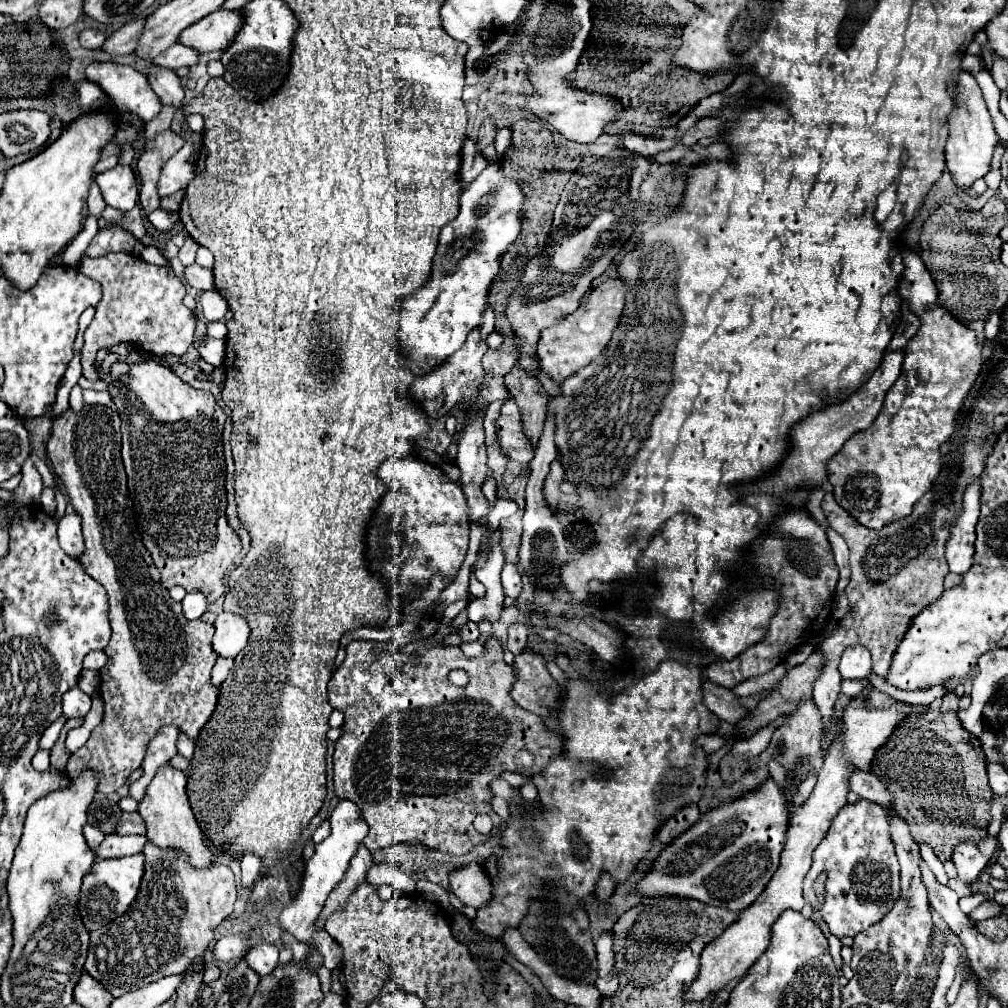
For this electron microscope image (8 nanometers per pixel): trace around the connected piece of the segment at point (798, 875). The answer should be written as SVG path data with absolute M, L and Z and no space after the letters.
M867 691L859 693L847 707L845 711L849 711L845 715L843 721L843 739L839 743L833 743L831 749L825 755L823 767L817 773L817 785L813 789L813 793L809 795L809 799L799 805L793 811L789 829L787 829L787 843L785 849L781 853L781 863L779 869L775 871L775 875L771 877L771 881L767 883L767 887L763 889L763 893L759 895L759 899L755 903L751 903L751 907L743 909L739 913L739 919L735 923L731 923L731 927L727 927L723 931L723 935L719 935L715 941L711 941L703 953L701 953L701 965L699 965L699 975L697 979L691 983L691 987L683 993L683 1001L687 1003L695 1003L695 1001L705 1001L709 997L715 997L729 981L739 979L747 973L747 969L751 967L751 963L755 963L759 959L759 955L767 949L769 945L769 935L771 935L771 925L775 923L775 919L787 909L795 909L801 911L805 901L803 901L803 879L805 873L811 867L811 853L815 851L815 847L821 843L821 839L825 837L831 819L835 817L835 813L847 803L847 777L849 771L853 767L869 771L871 769L871 759L875 755L875 751L889 739L889 735L893 733L893 729L907 717L907 715L921 715L921 711L925 709L923 705L917 707L917 711L911 711L907 707L893 707L893 709L869 709L863 705L863 697L867 695Z

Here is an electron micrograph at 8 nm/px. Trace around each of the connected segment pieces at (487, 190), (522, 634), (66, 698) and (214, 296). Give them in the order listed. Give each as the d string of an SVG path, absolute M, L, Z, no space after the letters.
M499 161L489 163L471 187L463 191L459 215L439 233L431 279L421 291L403 301L397 345L407 351L407 365L415 375L445 363L461 349L467 333L483 321L489 289L503 271L503 255L521 237L525 201L523 181L503 175Z
M514 623L508 628L507 649L519 655L528 645L528 630L524 623Z
M77 687L67 691L67 695L63 695L63 717L65 719L85 717L89 709L91 709L91 699Z
M205 291L199 297L203 317L207 321L221 321L227 313L227 301L217 291Z

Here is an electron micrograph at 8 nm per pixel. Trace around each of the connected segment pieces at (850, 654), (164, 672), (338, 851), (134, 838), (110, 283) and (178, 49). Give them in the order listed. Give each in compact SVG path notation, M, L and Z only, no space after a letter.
M863 645L847 647L841 655L839 673L843 679L863 679L871 673L871 655Z
M85 405L81 411L67 407L65 413L53 419L51 437L47 441L47 459L63 483L69 503L83 519L85 553L79 561L85 571L107 589L109 621L113 629L111 641L103 649L109 659L99 671L99 693L105 703L103 721L91 731L89 741L69 757L67 773L75 775L85 767L97 769L101 775L99 793L109 795L127 785L129 775L141 767L149 741L163 725L177 725L193 743L197 743L199 731L205 727L207 719L211 719L219 697L219 685L211 683L211 669L219 657L211 647L215 627L211 623L185 619L181 603L173 601L169 589L163 589L161 583L153 581L149 575L149 565L143 557L145 545L131 513L133 503L129 499L127 475L121 461L121 417L115 407Z
M339 801L335 811L331 813L331 835L323 843L315 845L315 855L307 861L305 877L303 877L299 895L283 909L283 913L279 917L281 927L285 931L293 933L303 943L311 941L311 943L315 943L319 947L319 951L323 953L323 963L331 971L341 967L341 959L343 959L341 947L339 947L339 943L335 943L335 939L331 939L331 935L327 931L317 931L313 927L313 923L315 923L317 915L321 913L323 903L329 897L329 893L333 891L333 887L343 879L343 875L345 875L345 871L349 867L349 861L353 859L357 847L365 841L367 831L369 831L369 827L367 827L359 807L355 803L351 803L351 801Z
M107 835L101 847L97 849L99 859L115 859L143 853L143 847L149 843L147 835Z
M107 253L103 257L103 267L95 265L95 257L83 257L79 267L83 275L95 279L103 289L103 299L95 307L95 317L85 329L85 345L81 349L83 375L95 381L95 353L101 347L111 347L117 343L131 343L151 355L173 353L183 357L193 343L195 321L191 319L193 311L183 305L187 287L183 279L175 275L173 267L157 267L127 253Z
M175 43L171 45L167 51L163 51L163 55L157 55L153 59L153 63L161 65L161 67L169 67L169 69L179 69L179 67L193 67L201 61L203 53L195 51L183 43Z

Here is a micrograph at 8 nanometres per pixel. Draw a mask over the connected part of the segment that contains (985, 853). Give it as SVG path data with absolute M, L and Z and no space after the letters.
M985 837L979 843L975 843L975 841L959 843L953 851L953 863L957 867L959 879L963 883L971 885L979 877L983 867L989 863L995 849L997 849L997 843L991 837Z

